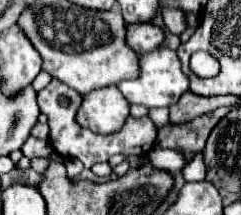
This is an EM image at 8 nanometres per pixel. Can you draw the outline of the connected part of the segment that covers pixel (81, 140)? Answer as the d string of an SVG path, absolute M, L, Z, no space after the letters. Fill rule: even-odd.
M51 80L51 84L39 92L37 96L37 104L39 104L39 110L43 114L47 114L47 124L49 124L49 142L53 146L53 150L57 154L61 154L63 158L77 158L83 162L85 168L91 168L93 164L97 162L107 162L111 156L115 154L123 154L123 156L143 156L143 154L149 154L153 150L153 144L155 144L155 136L157 136L157 128L153 124L153 120L149 116L143 116L143 118L133 118L129 116L123 124L123 128L115 134L95 134L91 130L85 130L81 128L77 122L75 122L75 116L77 110L81 105L82 94L75 90L71 90L69 86L61 84L59 80ZM65 96L69 100L69 104L61 104L59 98Z

